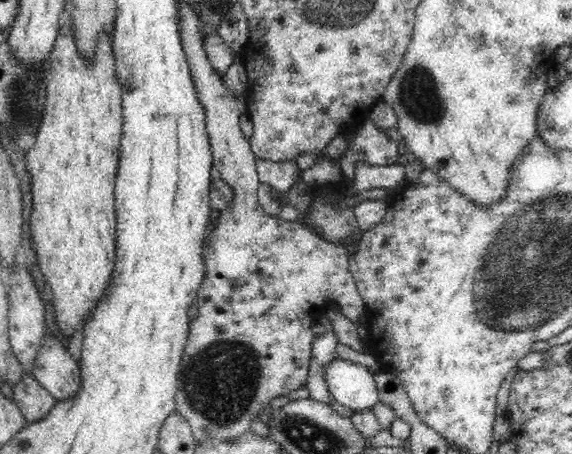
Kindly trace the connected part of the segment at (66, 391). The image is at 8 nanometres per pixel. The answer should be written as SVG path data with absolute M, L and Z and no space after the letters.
M54 335L43 337L32 367L31 375L57 402L73 396L80 389L80 366Z

